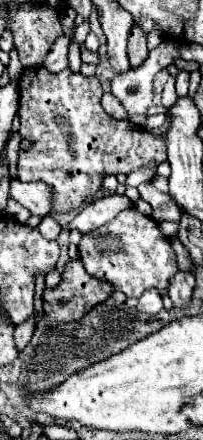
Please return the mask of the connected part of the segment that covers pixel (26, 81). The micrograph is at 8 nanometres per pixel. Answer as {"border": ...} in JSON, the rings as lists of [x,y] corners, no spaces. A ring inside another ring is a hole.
{"border":[[[29,68],[21,76],[19,132],[23,138],[33,140],[33,148],[19,152],[17,176],[21,182],[41,180],[51,188],[53,213],[80,208],[91,194],[101,188],[103,176],[107,174],[129,174],[141,166],[155,170],[157,164],[167,158],[167,134],[153,136],[129,120],[111,118],[101,108],[101,96],[101,82],[95,76],[87,78],[69,68],[59,74],[51,74],[43,68]],[[123,142],[141,142],[141,146]]]}

